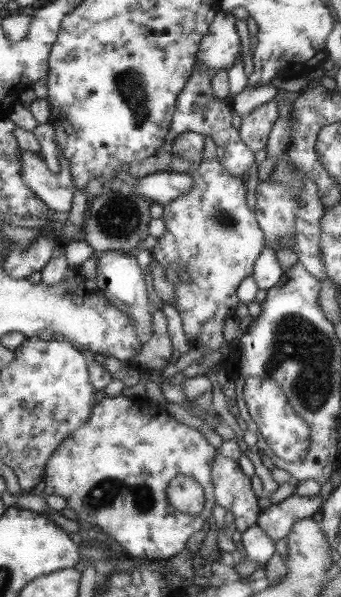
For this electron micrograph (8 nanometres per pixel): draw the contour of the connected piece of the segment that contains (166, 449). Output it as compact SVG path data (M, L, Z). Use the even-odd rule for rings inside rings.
M104 394L99 403L94 405L91 415L87 423L63 439L47 460L42 495L55 494L65 498L66 507L73 510L79 523L99 526L102 537L111 538L136 561L165 561L179 554L187 538L201 528L203 520L211 516L211 508L217 503L210 472L211 460L218 449L209 445L199 430L183 426L148 400L129 399L122 394L113 397ZM177 474L195 479L203 489L205 502L197 516L183 514L167 502L165 489L169 480Z

